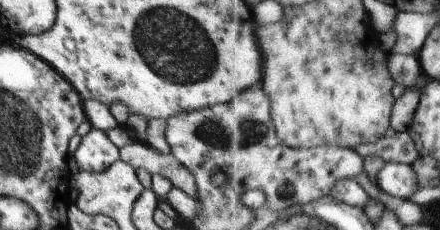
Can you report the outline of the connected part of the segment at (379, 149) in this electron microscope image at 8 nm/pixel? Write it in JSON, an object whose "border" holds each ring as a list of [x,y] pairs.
{"border":[[[395,132],[388,138],[380,138],[375,144],[360,144],[355,147],[355,152],[364,158],[376,156],[382,158],[384,162],[408,164],[419,157],[413,137],[409,132]]]}

